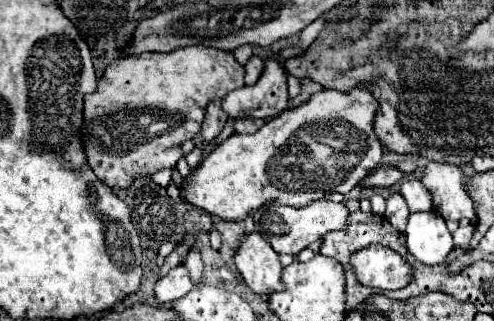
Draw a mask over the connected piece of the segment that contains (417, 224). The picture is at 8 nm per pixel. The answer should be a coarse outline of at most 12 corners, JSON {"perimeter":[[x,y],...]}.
{"perimeter":[[436,211],[410,213],[408,253],[422,265],[444,263],[454,247]]}

